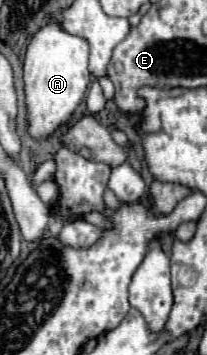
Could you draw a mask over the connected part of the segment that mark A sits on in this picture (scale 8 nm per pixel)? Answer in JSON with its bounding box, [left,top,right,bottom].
[25,18,91,138]

